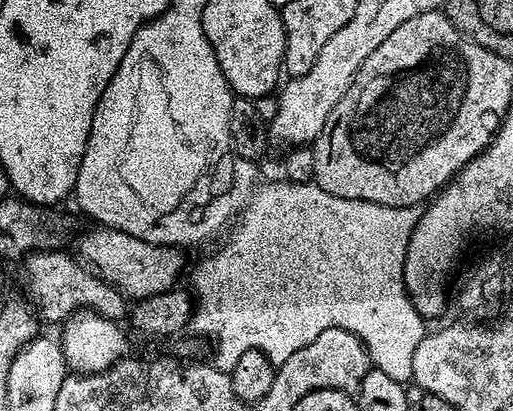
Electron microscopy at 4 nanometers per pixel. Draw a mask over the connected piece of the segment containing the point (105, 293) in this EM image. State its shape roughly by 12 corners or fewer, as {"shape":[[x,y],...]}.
{"shape":[[32,252],[28,300],[42,322],[126,320],[120,289],[67,253]]}

